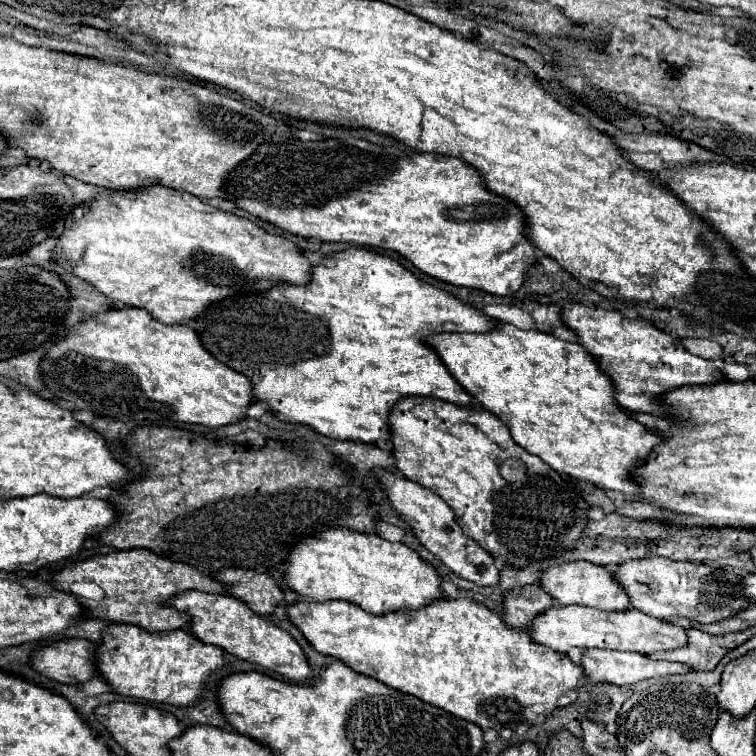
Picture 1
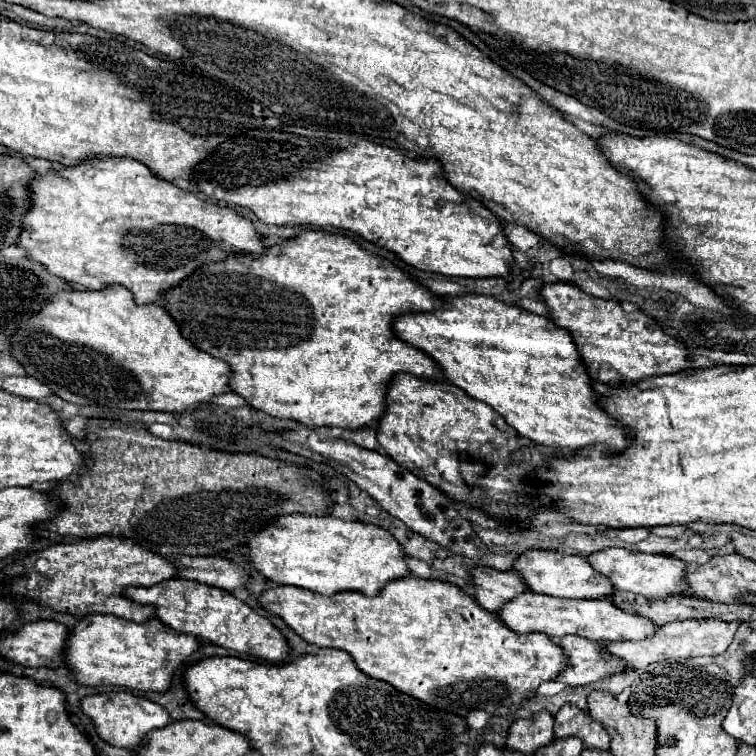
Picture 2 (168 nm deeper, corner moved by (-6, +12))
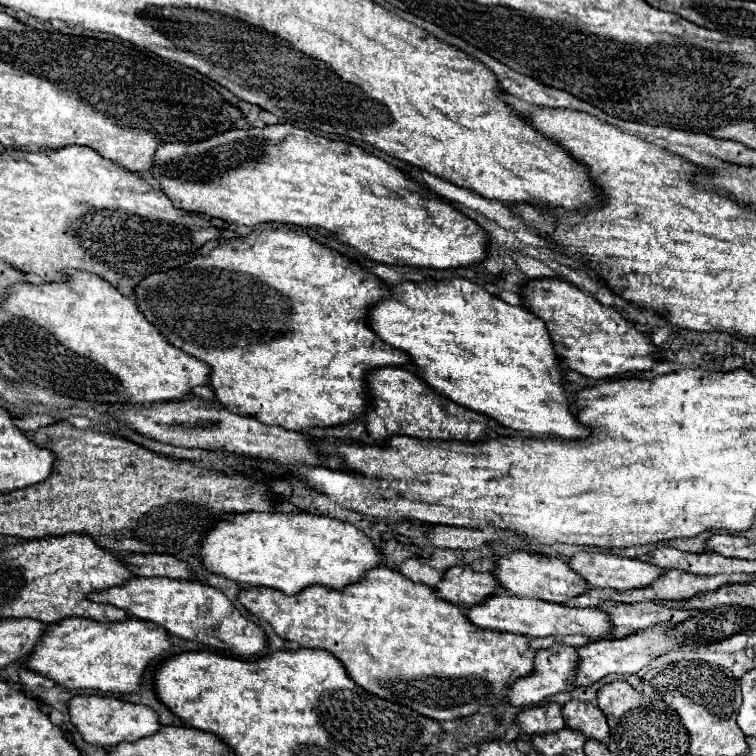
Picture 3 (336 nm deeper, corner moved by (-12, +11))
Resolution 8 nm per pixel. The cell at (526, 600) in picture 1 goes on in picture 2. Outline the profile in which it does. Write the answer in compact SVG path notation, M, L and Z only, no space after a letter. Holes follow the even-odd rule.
M478 566L470 568L470 578L476 588L476 602L488 612L498 612L514 596L528 592L526 584L516 572L500 572L494 568Z

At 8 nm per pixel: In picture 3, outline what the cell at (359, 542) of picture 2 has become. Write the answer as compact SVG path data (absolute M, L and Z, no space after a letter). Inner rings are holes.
M240 513L236 517L224 517L224 521L220 521L220 525L216 525L216 529L204 539L204 545L200 545L200 557L212 573L224 575L240 585L272 587L288 595L296 595L310 585L344 589L364 579L370 569L384 565L382 551L358 527L312 513Z

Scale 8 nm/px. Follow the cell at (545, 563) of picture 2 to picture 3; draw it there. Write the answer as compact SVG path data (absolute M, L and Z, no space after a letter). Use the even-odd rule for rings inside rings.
M514 551L510 555L498 557L494 573L500 577L500 585L504 585L514 595L524 595L552 603L566 603L590 591L590 585L566 561L560 561L558 557L528 553L528 551Z

